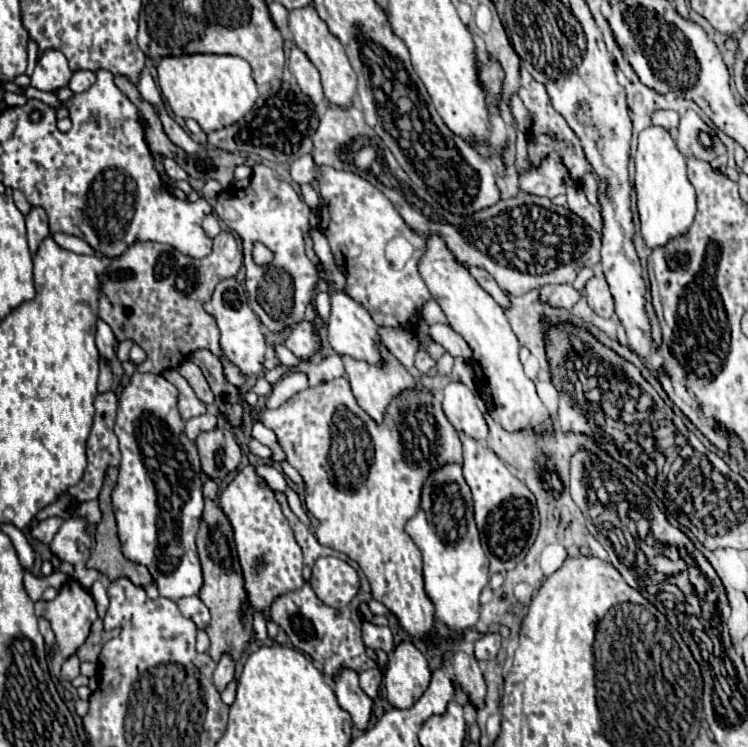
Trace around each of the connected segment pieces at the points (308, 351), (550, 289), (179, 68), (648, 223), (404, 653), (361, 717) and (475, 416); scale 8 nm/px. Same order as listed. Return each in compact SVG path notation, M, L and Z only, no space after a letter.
M297 322L287 340L285 340L285 346L297 356L297 358L303 358L303 360L309 360L317 354L319 346L321 346L321 338L317 334L313 334L313 324L309 322Z
M547 284L539 290L539 300L553 308L571 308L581 294L571 284Z
M183 54L183 56L163 56L157 64L157 78L165 100L169 102L171 110L179 118L193 118L199 126L209 134L235 120L241 120L257 100L257 86L251 76L251 66L241 56L231 54Z
M649 126L639 134L635 154L635 192L641 220L641 234L649 248L667 244L671 236L683 234L695 218L695 188L687 178L685 156L679 152L667 128Z
M399 642L389 654L389 668L385 674L387 700L395 708L409 708L427 690L431 670L425 656L411 644Z
M343 668L339 678L335 678L333 688L339 706L351 714L353 726L365 730L373 718L373 700L359 688L357 674Z
M451 382L445 388L445 398L443 398L443 410L449 422L459 430L465 432L467 436L475 438L477 442L483 442L489 434L489 426L477 408L475 394L461 382Z

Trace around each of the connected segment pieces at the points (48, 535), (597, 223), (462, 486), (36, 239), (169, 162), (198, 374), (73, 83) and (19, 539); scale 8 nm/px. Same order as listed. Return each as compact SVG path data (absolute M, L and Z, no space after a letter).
M47 518L41 522L33 522L31 536L43 544L49 544L53 540L55 532L61 528L61 524L63 524L63 518Z
M567 186L565 194L567 194L567 208L579 218L583 218L595 232L601 232L603 222L599 216L599 208L589 204L589 200L585 198L585 192L579 186Z
M447 464L439 472L433 472L427 478L421 496L419 512L407 522L407 534L413 538L415 546L423 556L423 582L429 600L435 606L435 618L441 620L449 630L467 630L477 624L479 620L479 594L489 582L489 560L483 554L479 534L473 520L473 504L471 504L471 490L463 480L459 464Z
M31 208L27 214L27 240L29 240L29 250L31 254L37 252L41 240L49 236L47 228L47 214L43 208Z
M162 156L165 172L173 180L187 180L188 174L171 158Z
M185 360L177 370L189 382L189 386L195 390L195 394L201 402L213 404L213 392L211 392L211 388L209 388L209 384L207 384L199 366L195 366L191 360Z
M77 70L73 72L71 80L69 80L69 88L73 92L85 92L91 86L91 80L95 80L95 74L89 70Z
M1 524L1 530L11 538L11 542L13 542L13 546L15 546L15 550L19 554L19 560L21 560L23 568L31 570L33 568L33 560L35 560L35 552L29 546L25 534L19 528L15 528L13 524Z

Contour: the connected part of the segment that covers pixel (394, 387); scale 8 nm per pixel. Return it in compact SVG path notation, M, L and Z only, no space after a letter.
M377 344L379 352L381 352L381 360L383 364L381 366L373 366L369 362L361 362L361 360L355 360L351 356L343 356L343 364L345 364L345 372L347 372L347 378L349 378L349 384L351 384L351 390L353 390L353 396L355 400L359 402L359 406L373 418L373 420L383 420L383 414L385 414L385 408L387 404L403 390L411 388L415 384L413 376L407 372L407 368L403 368L403 364L399 360L395 360L395 356L391 356L391 352L383 346L383 344Z

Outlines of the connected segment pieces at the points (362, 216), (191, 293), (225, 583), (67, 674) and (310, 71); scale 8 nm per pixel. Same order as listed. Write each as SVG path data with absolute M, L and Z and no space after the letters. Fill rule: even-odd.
M321 166L319 168L319 194L321 194L321 232L327 236L329 246L335 254L339 250L345 258L347 270L347 294L367 308L367 312L377 320L379 326L395 326L405 328L411 326L417 310L431 300L431 294L417 272L419 256L423 256L423 240L415 236L415 232L403 222L393 204L365 178L343 172L335 168ZM403 236L407 238L415 254L405 264L405 268L395 270L385 258L385 246L391 238Z
M223 230L221 234L217 234L217 236L213 238L213 252L211 252L209 256L201 258L201 260L193 260L193 258L181 254L179 250L175 250L175 248L169 246L169 244L159 244L159 242L135 242L131 248L127 248L127 252L125 252L121 258L117 258L117 260L113 260L113 262L109 264L107 272L105 272L103 278L101 278L103 296L99 298L99 318L111 326L111 330L115 332L115 338L117 338L117 340L129 338L129 340L133 340L135 344L139 344L139 346L145 350L145 354L147 354L147 358L145 358L145 370L147 370L147 372L161 374L161 372L165 372L165 370L171 370L171 368L175 368L175 354L189 356L191 352L195 352L195 350L199 350L199 348L207 348L207 350L211 350L213 354L223 356L223 354L219 352L219 330L215 328L215 320L211 320L211 316L203 310L203 304L205 304L207 300L211 300L211 292L215 290L215 284L217 284L219 280L227 278L227 276L237 276L237 272L239 272L239 268L241 268L241 262L243 262L241 248L239 248L235 236L233 236L231 232L227 232L227 230Z
M207 478L203 484L203 496L205 496L205 510L201 516L201 526L197 532L197 550L203 566L203 588L199 592L199 598L205 602L205 606L211 612L211 622L207 626L207 634L211 640L209 656L219 662L219 656L223 652L231 652L231 656L237 660L247 642L253 634L253 612L247 604L247 594L243 588L243 574L239 568L237 554L233 550L233 528L225 516L225 512L219 506L219 486L215 480Z
M73 654L61 666L61 680L71 682L75 676L79 676L79 658Z
M293 48L291 56L289 56L289 70L295 76L299 88L303 94L307 94L311 98L311 102L321 104L325 100L323 96L323 88L321 88L321 80L319 80L319 72L317 68L311 64L311 60L307 60L307 56L299 50Z

